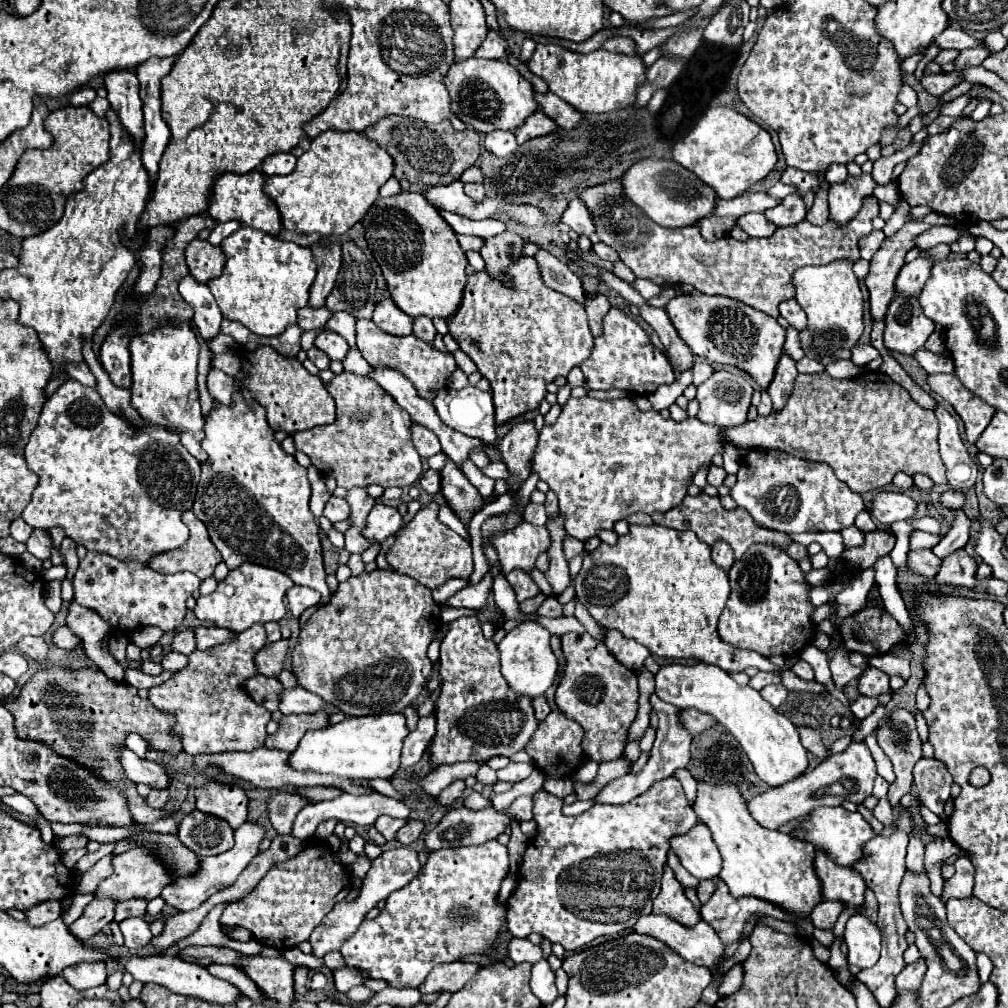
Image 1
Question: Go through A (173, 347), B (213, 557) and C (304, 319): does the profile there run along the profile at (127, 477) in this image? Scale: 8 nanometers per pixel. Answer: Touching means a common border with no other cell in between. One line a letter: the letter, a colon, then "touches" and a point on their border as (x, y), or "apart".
A: touches (177, 437)
B: touches (181, 544)
C: apart

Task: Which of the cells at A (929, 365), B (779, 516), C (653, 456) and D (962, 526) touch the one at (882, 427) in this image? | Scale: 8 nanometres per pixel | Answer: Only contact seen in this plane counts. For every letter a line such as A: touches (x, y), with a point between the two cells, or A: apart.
A: apart
B: touches (810, 460)
C: touches (721, 437)
D: apart

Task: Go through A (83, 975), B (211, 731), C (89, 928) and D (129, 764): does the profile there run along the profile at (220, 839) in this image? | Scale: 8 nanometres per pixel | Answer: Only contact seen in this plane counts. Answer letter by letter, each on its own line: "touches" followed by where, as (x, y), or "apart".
A: apart
B: apart
C: apart
D: apart

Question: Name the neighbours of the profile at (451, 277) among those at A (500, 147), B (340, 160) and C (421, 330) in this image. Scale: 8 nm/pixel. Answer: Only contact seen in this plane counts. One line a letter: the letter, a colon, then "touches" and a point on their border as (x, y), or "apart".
A: apart
B: touches (369, 208)
C: touches (423, 314)

